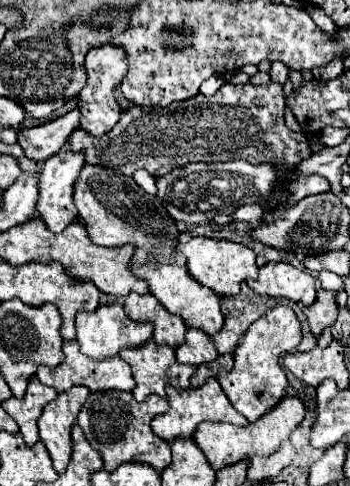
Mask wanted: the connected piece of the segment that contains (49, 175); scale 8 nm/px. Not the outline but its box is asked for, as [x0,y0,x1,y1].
[36,149,84,233]

